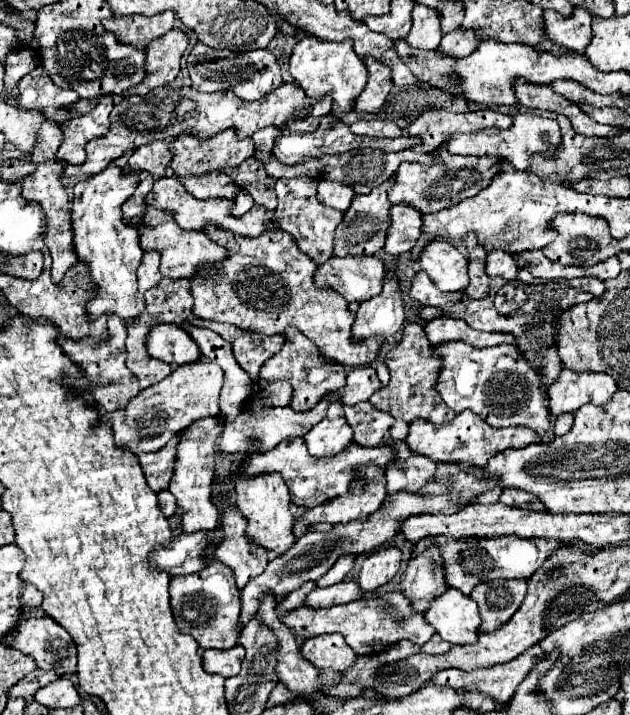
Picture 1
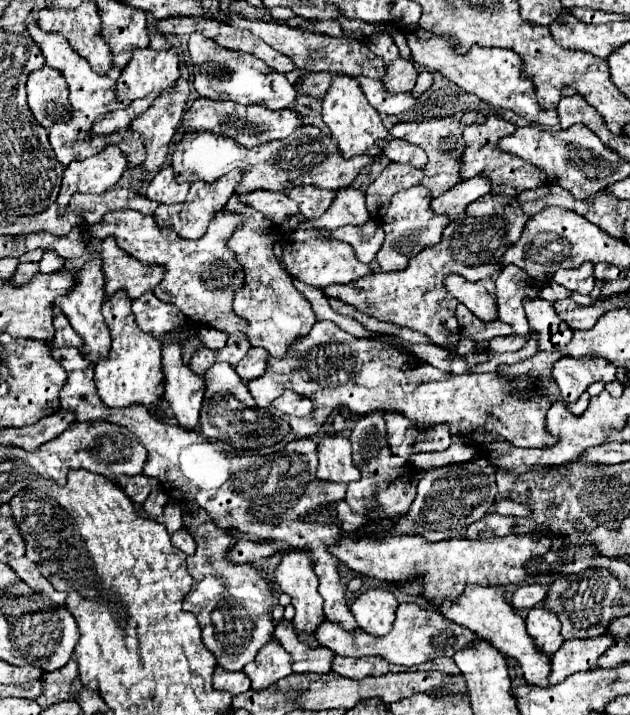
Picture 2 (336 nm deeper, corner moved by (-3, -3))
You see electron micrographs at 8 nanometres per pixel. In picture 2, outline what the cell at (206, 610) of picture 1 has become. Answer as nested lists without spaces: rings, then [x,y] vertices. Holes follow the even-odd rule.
[[[182,504],[182,516],[184,526],[196,540],[196,552],[186,558],[188,572],[194,578],[194,588],[188,596],[184,596],[182,606],[198,618],[202,640],[216,656],[218,664],[232,672],[242,670],[256,658],[260,646],[264,646],[274,632],[274,622],[270,616],[274,606],[272,592],[254,566],[240,566],[226,560],[224,550],[232,546],[234,538],[226,530],[218,528],[200,506]]]

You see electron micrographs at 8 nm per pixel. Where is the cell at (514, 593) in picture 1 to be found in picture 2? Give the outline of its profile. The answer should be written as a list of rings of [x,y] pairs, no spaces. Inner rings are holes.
[[[528,584],[528,586],[518,586],[512,592],[510,598],[510,606],[524,610],[524,608],[534,608],[536,604],[540,604],[546,596],[546,586],[544,584]]]

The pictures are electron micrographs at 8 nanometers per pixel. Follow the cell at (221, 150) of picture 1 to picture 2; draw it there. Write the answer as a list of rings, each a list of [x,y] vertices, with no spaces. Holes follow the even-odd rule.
[[[232,170],[232,172],[224,174],[222,178],[218,178],[218,180],[212,182],[212,184],[194,182],[194,184],[190,186],[190,192],[188,192],[188,196],[186,196],[184,202],[180,202],[180,204],[160,204],[160,206],[156,208],[156,212],[154,212],[156,224],[160,224],[160,226],[170,226],[170,228],[174,228],[174,230],[178,232],[178,236],[186,236],[186,238],[200,238],[200,236],[204,236],[212,214],[226,206],[228,198],[236,192],[236,186],[240,184],[242,174],[244,174],[242,170]]]

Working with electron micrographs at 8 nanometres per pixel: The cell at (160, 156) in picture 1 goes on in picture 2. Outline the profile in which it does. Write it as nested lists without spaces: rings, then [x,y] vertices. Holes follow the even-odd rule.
[[[168,166],[168,168],[162,168],[162,170],[154,176],[154,180],[148,184],[146,198],[158,200],[158,202],[162,202],[162,204],[184,202],[184,198],[186,198],[186,194],[188,194],[188,188],[190,188],[188,182],[184,182],[184,184],[178,184],[178,182],[176,182],[174,170],[172,170],[172,166]]]

